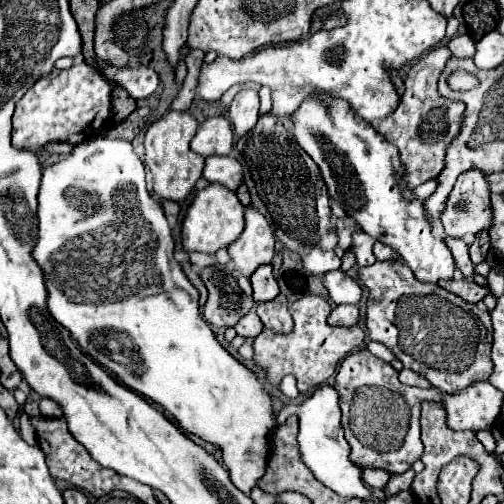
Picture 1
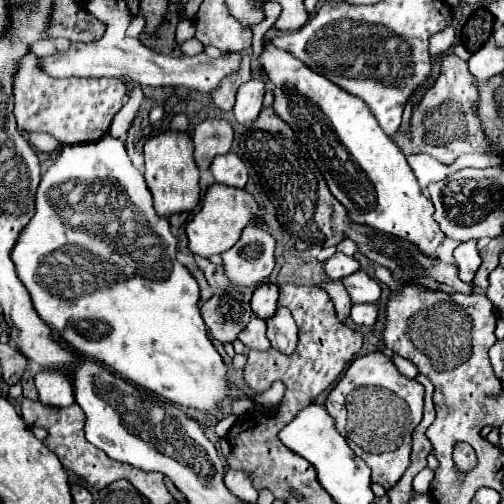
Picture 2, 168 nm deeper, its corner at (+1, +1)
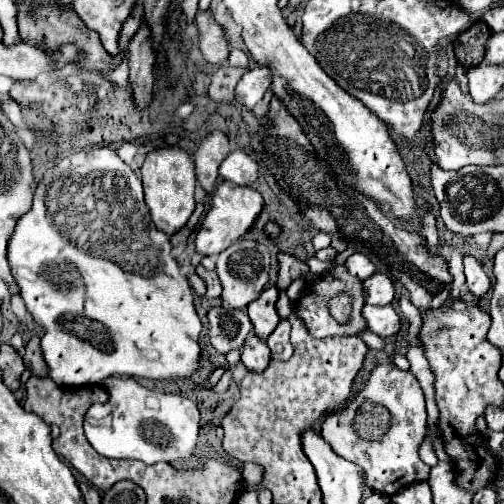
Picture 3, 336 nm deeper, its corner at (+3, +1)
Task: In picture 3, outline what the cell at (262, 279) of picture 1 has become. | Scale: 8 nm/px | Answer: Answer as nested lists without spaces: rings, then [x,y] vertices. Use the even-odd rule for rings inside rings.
[[[272,285],[256,301],[252,301],[252,305],[248,305],[248,317],[254,325],[254,333],[260,339],[266,339],[280,321],[280,317],[276,313],[278,297],[280,297],[280,289],[276,285]]]

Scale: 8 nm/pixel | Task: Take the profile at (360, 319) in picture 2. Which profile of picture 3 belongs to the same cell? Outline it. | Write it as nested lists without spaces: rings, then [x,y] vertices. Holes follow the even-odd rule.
[[[364,305],[364,317],[370,325],[370,331],[378,333],[380,337],[392,337],[400,331],[402,319],[394,311],[394,307],[374,307],[374,305]]]

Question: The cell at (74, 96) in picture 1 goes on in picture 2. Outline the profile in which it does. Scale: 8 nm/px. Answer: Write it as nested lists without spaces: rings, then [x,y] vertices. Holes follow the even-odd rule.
[[[28,53],[14,77],[14,117],[20,131],[42,131],[56,137],[62,145],[78,145],[98,141],[108,133],[110,121],[128,97],[128,81],[124,79],[54,79],[38,69],[38,57]]]

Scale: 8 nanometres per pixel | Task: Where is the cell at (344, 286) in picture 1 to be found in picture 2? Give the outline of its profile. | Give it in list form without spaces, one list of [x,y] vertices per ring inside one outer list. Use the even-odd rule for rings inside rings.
[[[364,271],[352,273],[342,279],[352,303],[376,303],[380,297],[380,285],[368,277]]]

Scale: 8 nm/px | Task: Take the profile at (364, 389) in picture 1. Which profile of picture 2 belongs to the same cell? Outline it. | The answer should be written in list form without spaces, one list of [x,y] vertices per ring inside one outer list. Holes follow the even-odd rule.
[[[376,351],[376,353],[360,355],[350,363],[342,379],[328,393],[326,409],[336,419],[336,429],[348,441],[350,449],[360,459],[364,459],[372,469],[372,481],[390,489],[392,485],[398,483],[398,479],[410,465],[410,435],[422,419],[422,401],[424,401],[424,387],[418,381],[400,375],[398,369],[392,365],[390,357]]]

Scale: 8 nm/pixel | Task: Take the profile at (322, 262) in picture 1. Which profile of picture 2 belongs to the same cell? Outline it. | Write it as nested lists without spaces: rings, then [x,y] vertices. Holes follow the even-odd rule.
[[[334,253],[330,259],[326,259],[322,263],[324,267],[324,273],[330,277],[330,279],[342,279],[354,271],[360,269],[360,263],[354,259],[354,257],[346,257],[344,253]]]

